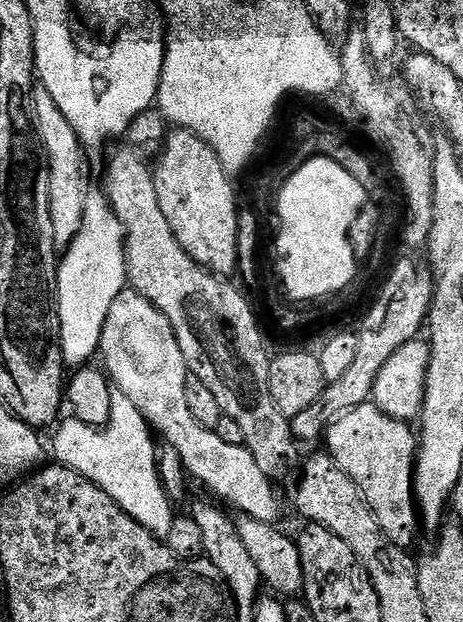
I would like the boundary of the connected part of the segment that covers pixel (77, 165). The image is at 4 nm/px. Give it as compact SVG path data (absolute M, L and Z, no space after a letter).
M41 81L35 82L32 88L32 114L34 128L46 150L46 160L50 166L52 237L59 249L65 249L74 240L76 233L80 233L80 225L84 221L84 205L92 190L90 175L86 172L86 153L76 137L76 131L68 125L68 117L60 113L56 101L52 101L52 93L44 89Z

